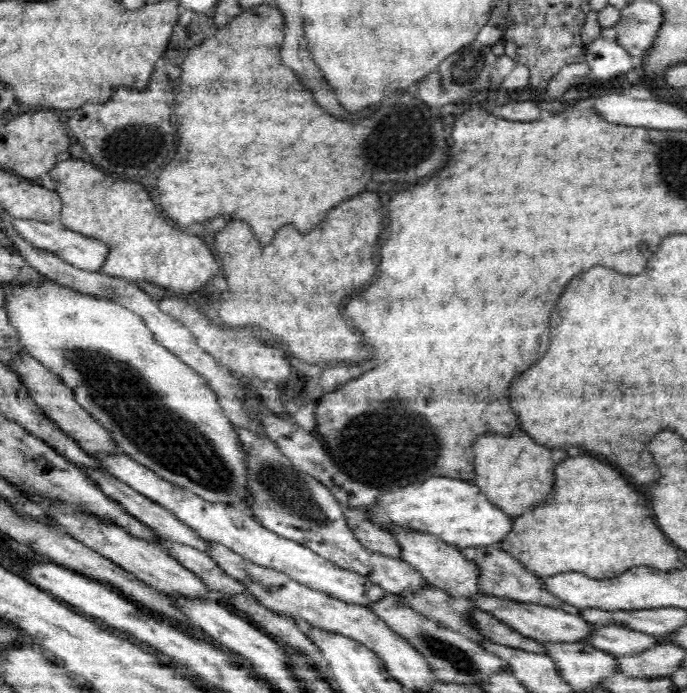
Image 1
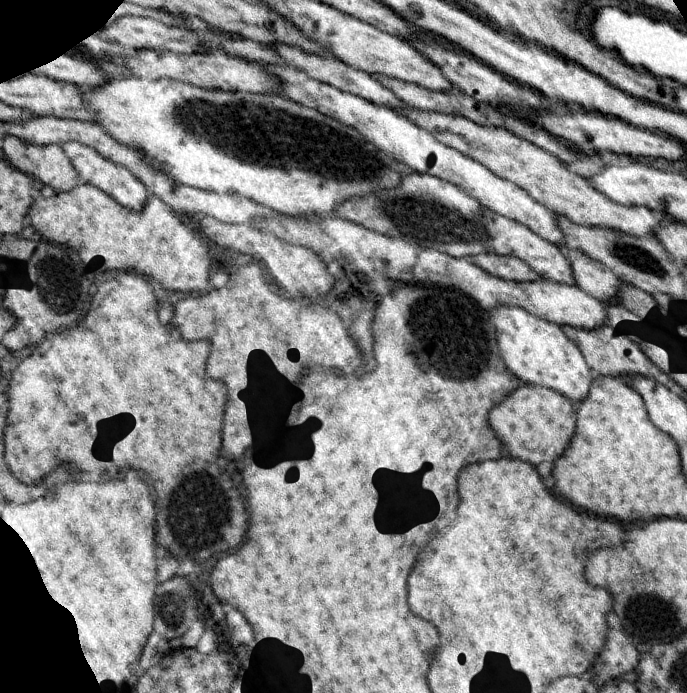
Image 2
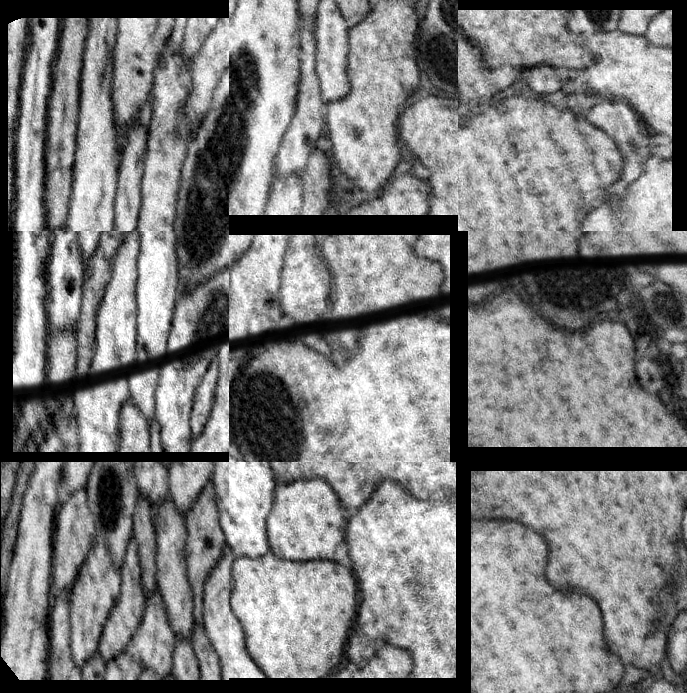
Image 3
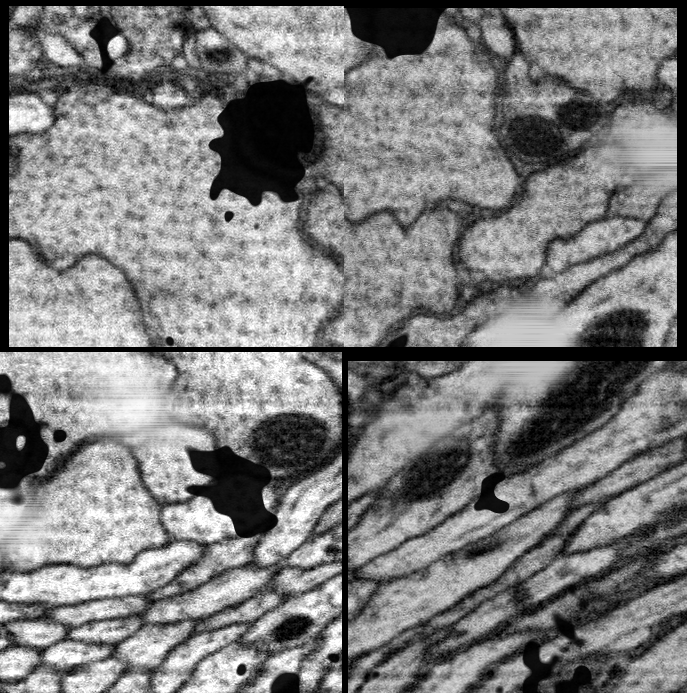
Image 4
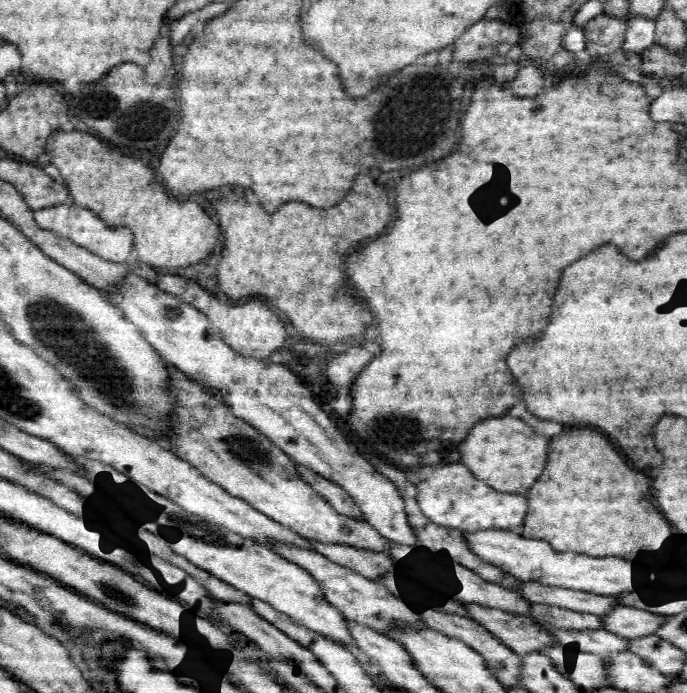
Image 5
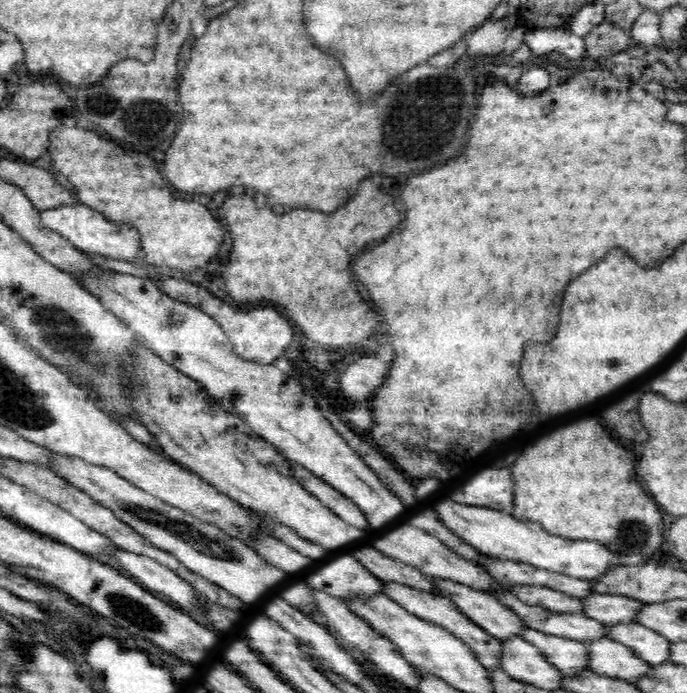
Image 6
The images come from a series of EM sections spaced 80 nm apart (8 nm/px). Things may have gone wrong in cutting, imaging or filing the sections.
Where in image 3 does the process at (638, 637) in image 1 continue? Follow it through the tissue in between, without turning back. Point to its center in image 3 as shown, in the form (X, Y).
(185, 666)

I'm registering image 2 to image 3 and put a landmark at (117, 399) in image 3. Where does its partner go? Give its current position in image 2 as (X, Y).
(542, 195)

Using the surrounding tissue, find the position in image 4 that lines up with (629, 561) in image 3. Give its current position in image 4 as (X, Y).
(43, 191)

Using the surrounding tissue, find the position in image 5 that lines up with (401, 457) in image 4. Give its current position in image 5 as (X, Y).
(289, 443)

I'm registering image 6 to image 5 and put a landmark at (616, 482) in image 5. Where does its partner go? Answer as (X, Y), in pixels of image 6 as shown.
(602, 463)

